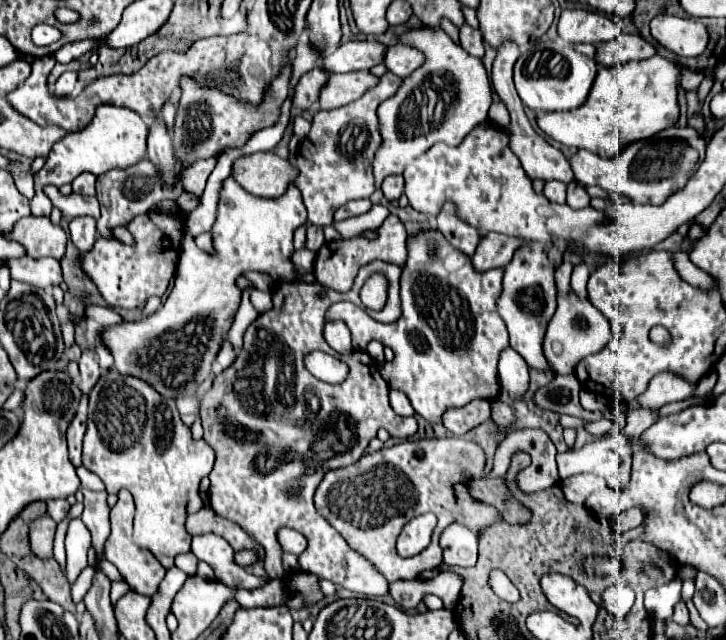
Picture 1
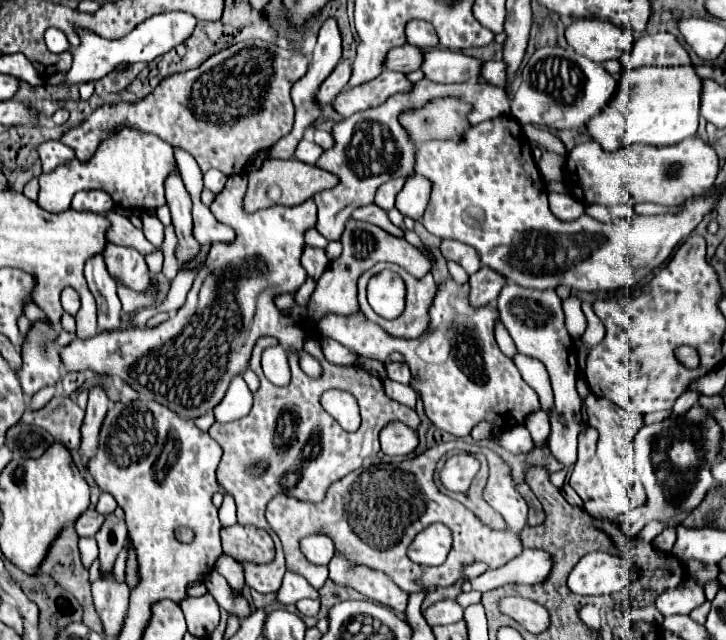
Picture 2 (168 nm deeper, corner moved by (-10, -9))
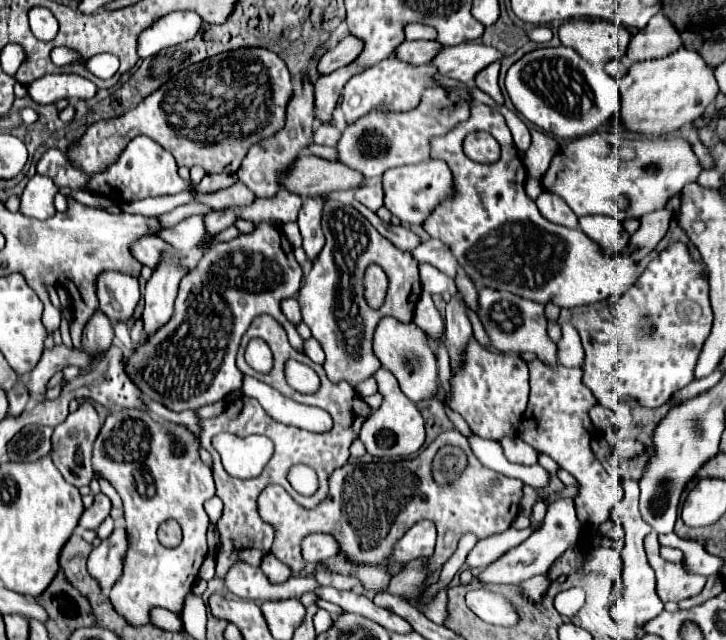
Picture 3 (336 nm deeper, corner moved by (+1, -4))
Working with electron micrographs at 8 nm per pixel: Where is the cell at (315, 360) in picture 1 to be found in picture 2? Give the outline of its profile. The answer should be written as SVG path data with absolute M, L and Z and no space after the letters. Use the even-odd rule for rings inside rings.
M233 175L228 177L228 183L222 193L218 193L216 201L210 205L210 211L214 217L226 225L232 225L236 229L236 239L232 243L214 243L208 253L206 265L198 271L192 289L188 291L186 303L178 309L176 315L172 315L162 325L150 329L122 329L122 331L104 331L90 339L72 339L66 347L60 349L60 359L64 373L70 371L94 371L98 375L118 375L122 377L142 399L156 401L164 407L170 407L170 411L178 413L184 419L196 419L210 409L214 409L230 381L236 375L242 375L248 369L248 359L252 353L254 343L264 337L272 335L276 337L288 354L295 352L299 355L302 370L310 377L318 378L322 375L320 363L303 351L306 331L296 321L288 319L280 309L274 305L274 297L280 293L296 293L300 285L306 281L306 269L300 265L300 255L304 249L304 233L306 229L316 225L316 205L312 199L304 201L296 207L284 207L274 205L268 209L260 209L252 215L244 213L242 199L246 193L248 184L247 175Z

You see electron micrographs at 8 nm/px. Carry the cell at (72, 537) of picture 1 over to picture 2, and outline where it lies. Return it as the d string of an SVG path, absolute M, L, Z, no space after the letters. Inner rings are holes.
M80 537L80 553L82 553L82 563L86 567L92 565L92 561L98 557L98 545L94 537Z

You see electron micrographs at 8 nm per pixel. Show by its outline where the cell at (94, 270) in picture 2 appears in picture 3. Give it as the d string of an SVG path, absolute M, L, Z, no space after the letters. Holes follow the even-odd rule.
M97 308L95 314L89 318L89 322L85 324L85 330L83 330L83 348L87 352L91 352L93 356L109 350L109 346L113 344L113 324L111 320L101 314L101 310Z

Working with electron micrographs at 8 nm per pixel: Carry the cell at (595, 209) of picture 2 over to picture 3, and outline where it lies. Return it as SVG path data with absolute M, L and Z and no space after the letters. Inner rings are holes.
M589 214L579 218L579 228L599 242L599 246L607 254L621 254L629 242L629 234L625 232L623 224L613 216L601 216L601 214Z

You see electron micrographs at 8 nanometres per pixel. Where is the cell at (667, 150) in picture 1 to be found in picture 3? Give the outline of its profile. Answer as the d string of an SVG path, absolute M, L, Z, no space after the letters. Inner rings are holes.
M593 132L563 144L541 184L545 190L559 194L577 216L607 214L625 220L641 218L647 212L663 208L685 184L695 182L701 170L691 144L683 138L629 140L615 132ZM617 194L629 198L629 208L625 212L613 208L613 198Z

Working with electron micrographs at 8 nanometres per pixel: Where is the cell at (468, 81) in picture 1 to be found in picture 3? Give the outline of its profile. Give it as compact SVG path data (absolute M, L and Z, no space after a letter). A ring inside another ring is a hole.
M377 182L373 184L365 184L361 188L355 190L355 198L365 204L369 210L379 210L383 206L383 186L377 186Z

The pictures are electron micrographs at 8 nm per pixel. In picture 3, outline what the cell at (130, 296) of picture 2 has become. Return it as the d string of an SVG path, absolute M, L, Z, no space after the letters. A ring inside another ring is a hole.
M118 321L114 325L114 344L116 346L119 346L122 350L123 353L126 355L131 354L133 350L135 349L134 344L131 340L130 337L130 331L129 328L127 327L127 324L122 321Z

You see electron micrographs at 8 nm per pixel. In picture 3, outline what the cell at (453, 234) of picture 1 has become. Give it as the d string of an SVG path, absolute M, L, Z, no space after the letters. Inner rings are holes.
M431 238L431 240L423 242L423 244L419 244L413 250L413 256L415 256L417 262L429 262L429 264L433 264L441 272L445 272L449 278L457 276L459 262L457 262L455 254L451 252L451 248L445 242L441 242L441 240L433 240Z

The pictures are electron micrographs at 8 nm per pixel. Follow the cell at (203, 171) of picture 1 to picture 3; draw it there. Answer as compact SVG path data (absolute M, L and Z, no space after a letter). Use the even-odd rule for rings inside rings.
M267 48L221 52L181 70L177 78L157 88L123 116L89 124L65 156L77 170L91 174L115 162L129 140L143 134L169 150L179 166L201 166L207 174L235 174L253 142L281 130L291 92L291 74L275 52ZM189 110L199 112L197 118L185 122L187 126L181 126L175 118L171 120L171 116L193 116Z

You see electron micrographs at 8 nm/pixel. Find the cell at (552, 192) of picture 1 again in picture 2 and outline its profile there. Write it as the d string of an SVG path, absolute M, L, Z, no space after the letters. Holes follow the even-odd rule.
M550 193L548 201L550 201L550 211L560 221L574 221L584 213L584 205L568 193Z

